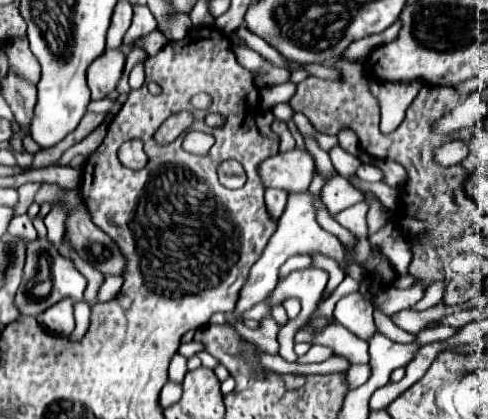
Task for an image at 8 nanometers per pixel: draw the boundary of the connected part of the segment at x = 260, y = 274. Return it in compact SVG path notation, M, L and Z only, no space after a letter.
M305 190L305 192L301 192L301 194L289 194L287 206L285 206L281 218L277 220L277 224L279 224L279 226L277 226L277 232L271 236L271 240L269 240L269 244L265 246L261 258L259 258L257 264L251 268L249 280L247 280L247 284L245 284L243 290L241 290L241 298L239 298L237 308L235 308L233 314L243 312L243 310L247 310L247 308L259 304L261 300L265 300L265 296L271 294L271 290L275 288L275 284L277 284L277 280L279 280L279 268L285 264L287 258L291 258L291 256L295 256L295 254L309 254L309 256L311 256L311 254L323 254L323 256L333 258L339 266L349 260L349 254L347 254L345 246L343 246L333 234L325 232L325 230L317 224L317 220L315 220L315 216L317 216L315 200L317 200L317 198L315 198L309 190Z

